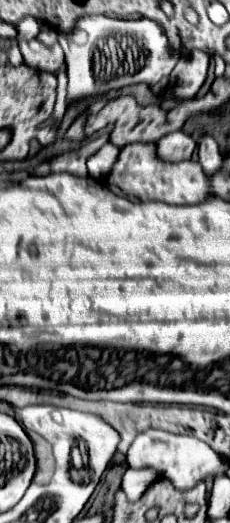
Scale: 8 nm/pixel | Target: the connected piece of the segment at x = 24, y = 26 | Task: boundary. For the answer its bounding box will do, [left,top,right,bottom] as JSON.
[16,17,42,39]

